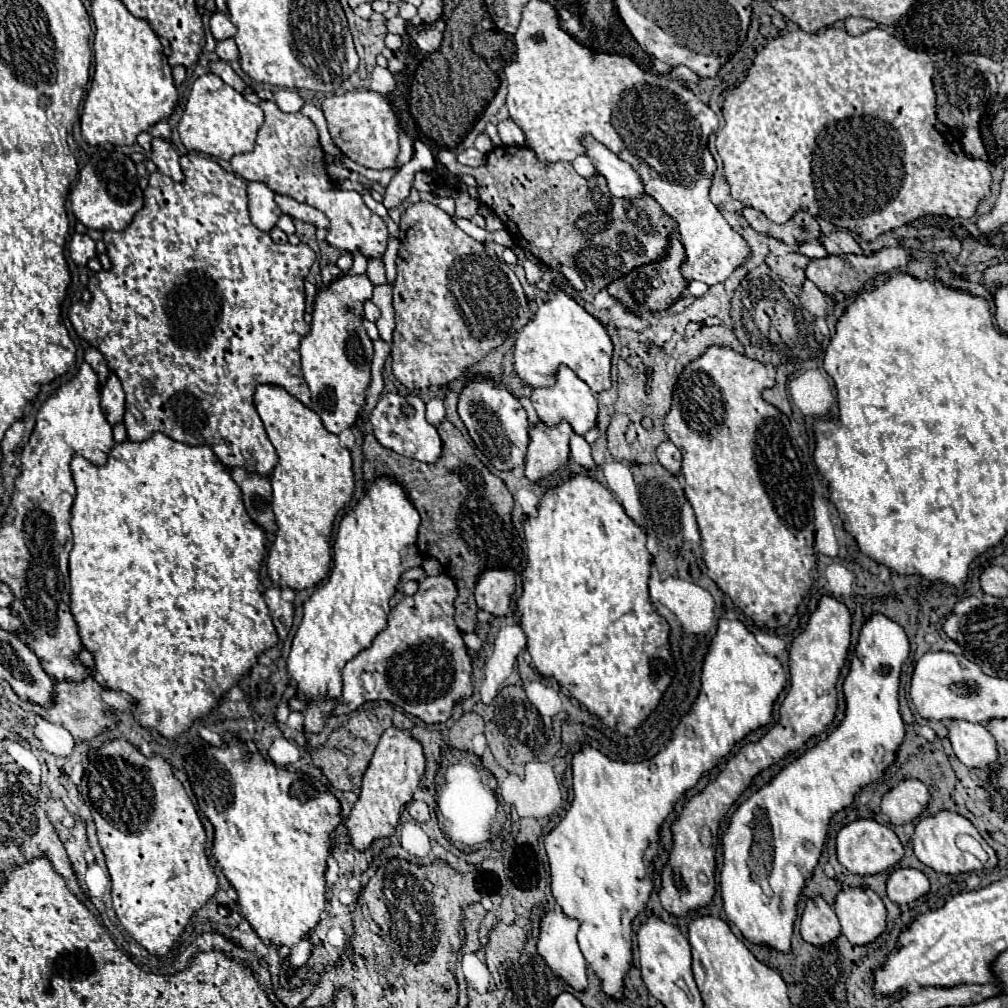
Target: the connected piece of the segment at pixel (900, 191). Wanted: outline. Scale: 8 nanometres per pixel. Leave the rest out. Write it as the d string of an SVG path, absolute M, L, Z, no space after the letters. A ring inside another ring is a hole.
M824 28L816 34L808 34L802 30L782 34L772 38L762 52L758 52L746 80L732 88L724 100L722 114L726 126L716 136L716 148L724 162L724 178L730 182L730 192L744 206L752 206L764 212L772 222L786 222L798 210L814 214L814 218L822 218L836 228L858 232L862 240L874 240L880 234L900 228L922 216L950 216L950 218L970 218L976 214L980 198L990 194L990 166L984 160L970 158L966 154L956 154L952 146L946 144L942 134L936 130L936 96L932 90L932 72L934 64L926 52L916 52L900 44L894 36L884 32L882 28L868 30L860 36L850 36L840 28Z

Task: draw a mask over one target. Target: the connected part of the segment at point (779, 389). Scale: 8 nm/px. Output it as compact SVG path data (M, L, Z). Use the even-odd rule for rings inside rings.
M780 366L778 368L778 374L776 374L776 386L770 388L770 390L764 390L764 400L770 402L774 408L778 408L782 414L786 416L792 416L790 412L790 400L788 400L788 390L786 390L786 378L790 376L792 372L788 370L788 366Z

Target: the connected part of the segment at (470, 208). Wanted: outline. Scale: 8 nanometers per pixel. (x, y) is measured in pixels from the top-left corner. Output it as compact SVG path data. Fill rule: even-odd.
M456 194L454 200L456 200L456 212L454 212L454 216L470 220L478 212L478 204L476 204L476 200L470 198L470 194Z

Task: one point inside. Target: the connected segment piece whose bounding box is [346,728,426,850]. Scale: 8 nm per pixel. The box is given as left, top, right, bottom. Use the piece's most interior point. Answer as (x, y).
(397, 766)

